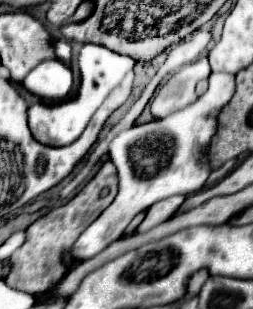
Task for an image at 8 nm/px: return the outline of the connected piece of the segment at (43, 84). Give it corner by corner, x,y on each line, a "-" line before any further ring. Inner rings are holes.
58,59
44,61
26,75
22,85
41,99
61,100
72,89
72,71

